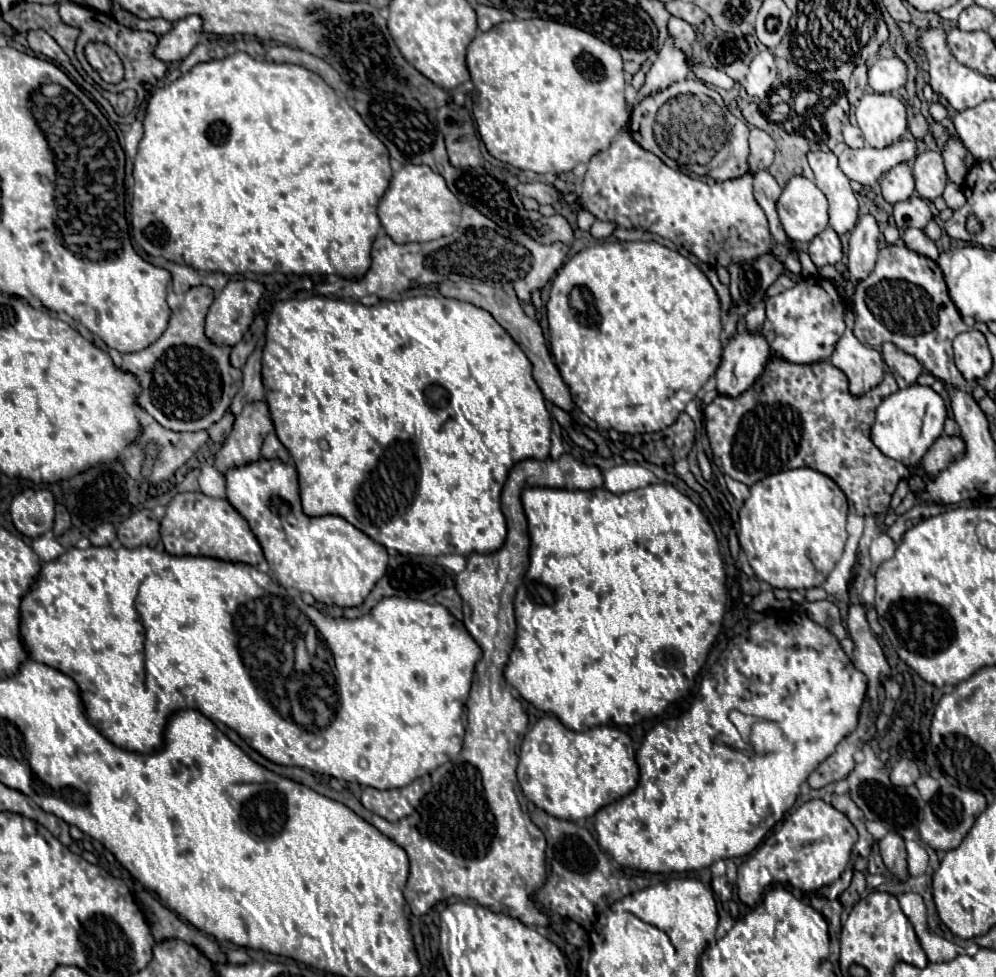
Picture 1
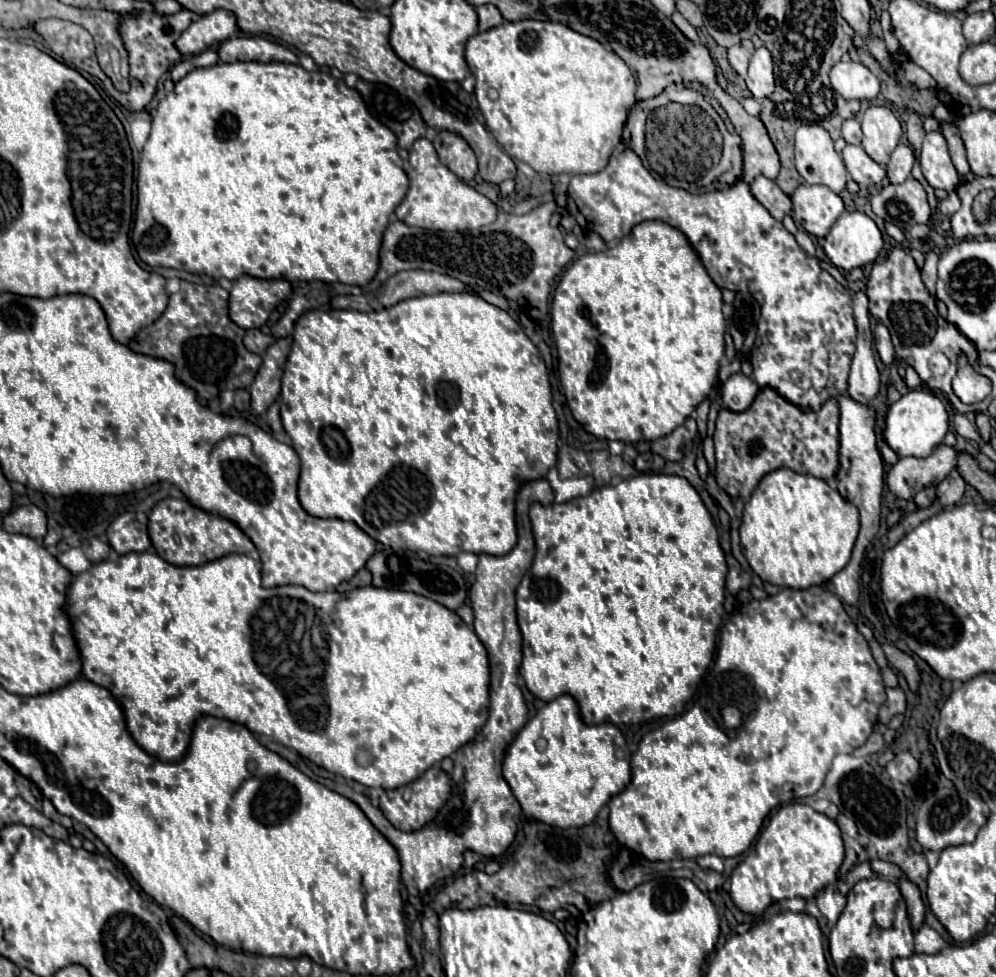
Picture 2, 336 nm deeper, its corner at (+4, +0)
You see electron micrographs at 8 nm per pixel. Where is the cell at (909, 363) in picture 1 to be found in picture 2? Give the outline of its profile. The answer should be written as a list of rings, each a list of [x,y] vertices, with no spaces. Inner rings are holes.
[[[878,323],[876,329],[874,329],[874,345],[876,345],[876,351],[878,351],[880,359],[882,359],[882,363],[892,365],[896,353],[894,353],[892,341],[890,341],[890,333],[882,323]]]

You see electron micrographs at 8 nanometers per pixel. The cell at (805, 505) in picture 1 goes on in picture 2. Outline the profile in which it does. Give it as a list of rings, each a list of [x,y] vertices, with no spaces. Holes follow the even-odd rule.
[[[792,469],[770,471],[744,505],[740,541],[750,569],[768,583],[808,589],[826,583],[850,559],[858,535],[858,511],[826,481]]]

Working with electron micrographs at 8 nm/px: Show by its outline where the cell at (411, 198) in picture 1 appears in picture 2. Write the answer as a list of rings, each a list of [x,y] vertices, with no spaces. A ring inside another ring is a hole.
[[[418,139],[414,143],[410,159],[406,161],[406,175],[410,179],[410,189],[396,209],[398,221],[408,223],[410,227],[430,231],[466,231],[484,227],[496,219],[496,205],[446,169],[428,139]]]

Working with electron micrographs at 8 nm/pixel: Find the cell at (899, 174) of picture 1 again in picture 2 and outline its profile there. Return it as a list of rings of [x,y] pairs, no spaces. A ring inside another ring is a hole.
[[[898,145],[892,155],[890,155],[890,163],[886,165],[888,171],[888,181],[892,185],[900,185],[910,177],[912,165],[914,165],[914,153],[908,145]]]

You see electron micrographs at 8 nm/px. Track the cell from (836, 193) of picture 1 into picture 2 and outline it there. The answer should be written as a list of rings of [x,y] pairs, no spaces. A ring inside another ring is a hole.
[[[802,125],[796,131],[794,153],[796,153],[796,169],[808,185],[820,183],[820,185],[830,187],[838,195],[846,189],[846,167],[844,167],[844,161],[840,159],[840,155],[834,151],[834,143],[826,129],[822,129],[820,125]]]

